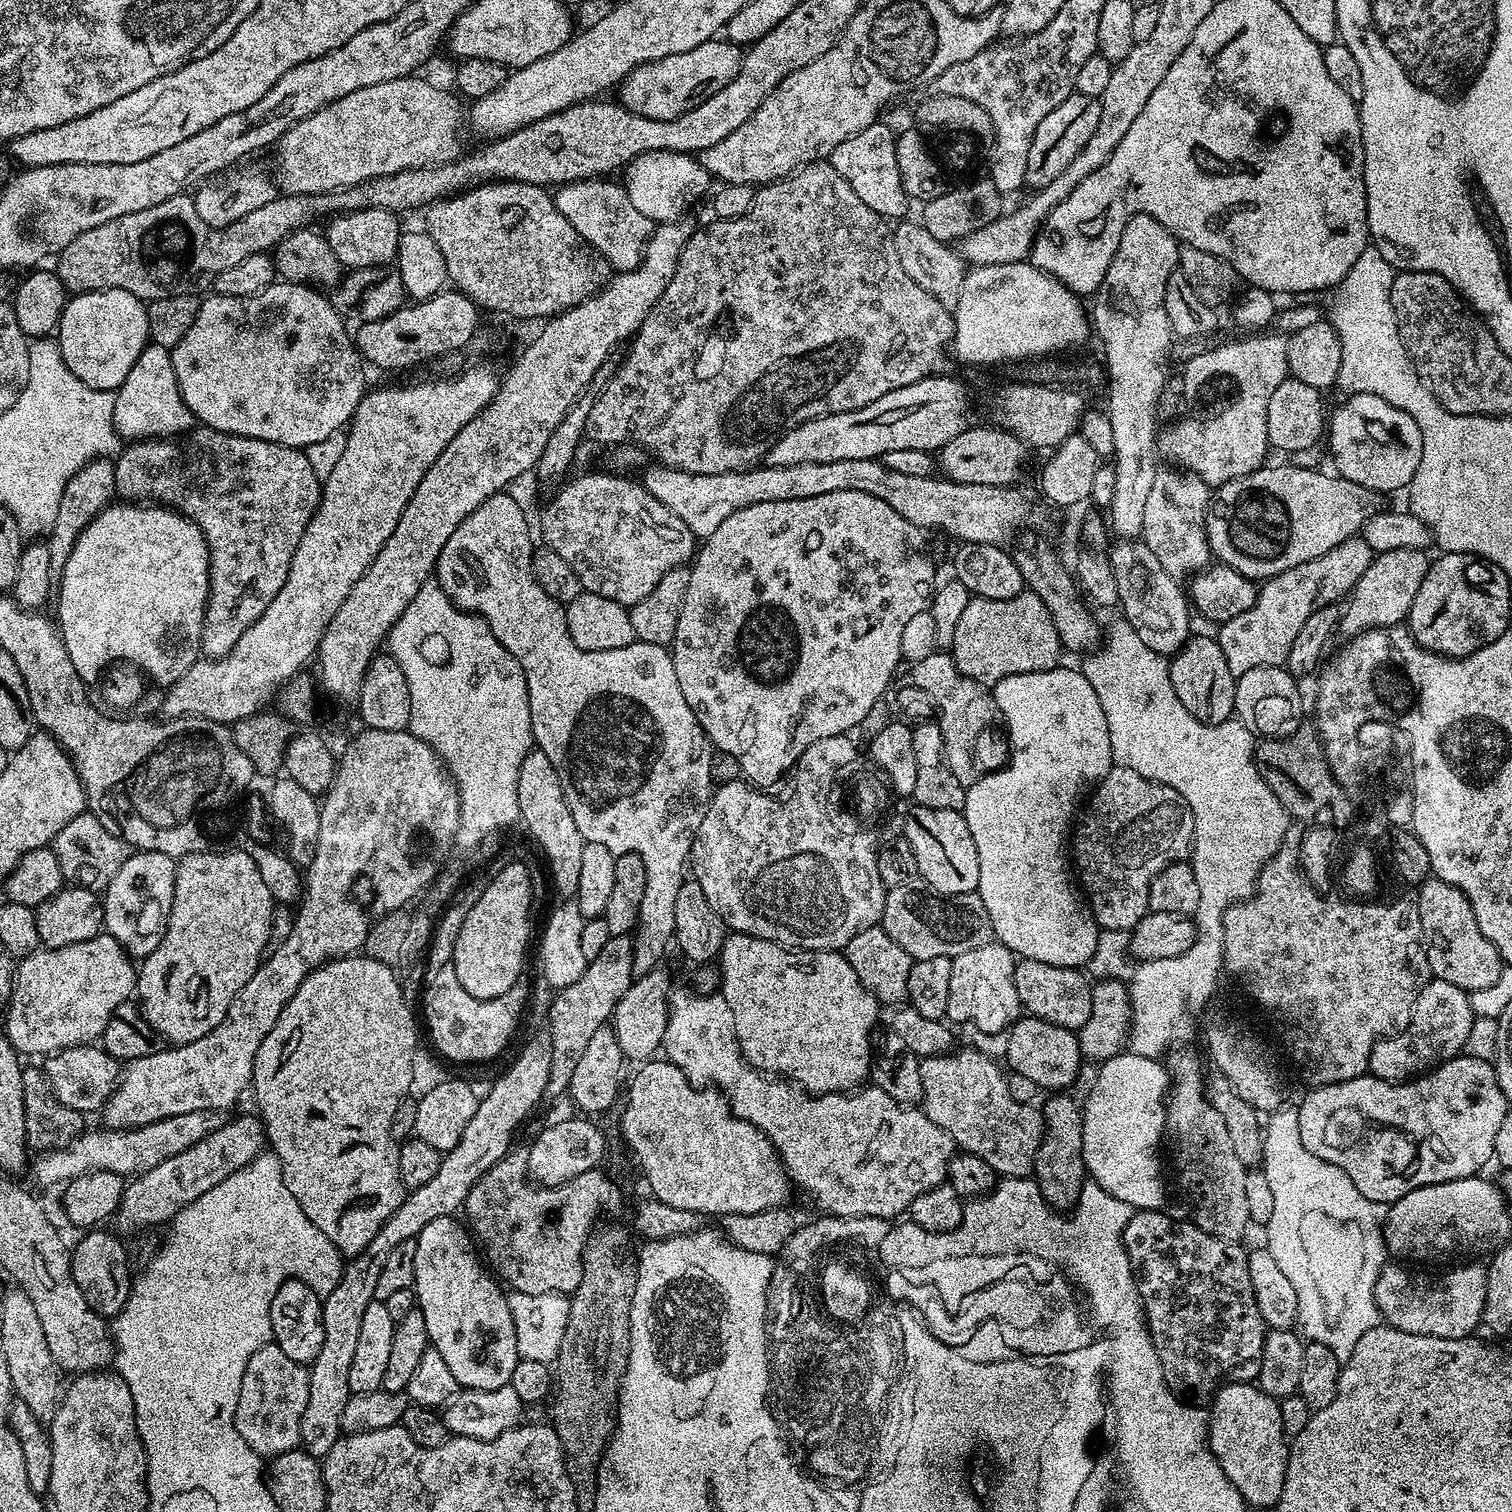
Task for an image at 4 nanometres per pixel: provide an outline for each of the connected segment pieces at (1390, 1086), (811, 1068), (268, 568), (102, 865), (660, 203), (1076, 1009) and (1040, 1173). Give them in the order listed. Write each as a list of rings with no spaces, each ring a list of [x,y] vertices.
[[[1465,1054],[1455,1056],[1454,1059],[1439,1064],[1432,1071],[1403,1082],[1380,1080],[1377,1076],[1365,1074],[1358,1078],[1350,1078],[1346,1082],[1322,1084],[1313,1087],[1311,1091],[1312,1093],[1301,1104],[1298,1104],[1298,1130],[1302,1134],[1302,1146],[1306,1146],[1306,1150],[1310,1150],[1310,1154],[1318,1154],[1318,1158],[1338,1166],[1338,1170],[1346,1170],[1346,1178],[1350,1178],[1350,1182],[1354,1182],[1354,1186],[1358,1186],[1358,1190],[1362,1190],[1362,1194],[1366,1194],[1366,1198],[1385,1206],[1410,1194],[1410,1190],[1415,1188],[1483,1173],[1485,1171],[1483,1168],[1487,1166],[1488,1160],[1490,1164],[1494,1156],[1494,1138],[1498,1138],[1498,1126],[1502,1126],[1502,1118],[1506,1118],[1506,1114],[1510,1110],[1510,1102],[1498,1086],[1495,1067],[1487,1059],[1470,1057]]]
[[[741,932],[725,935],[718,957],[718,988],[726,998],[740,1053],[754,1068],[775,1074],[809,1094],[849,1093],[869,1079],[874,1063],[872,1027],[878,1002],[858,982],[854,966],[840,952],[806,952],[784,948]]]
[[[203,426],[193,427],[187,434],[181,434],[175,438],[133,440],[125,443],[119,449],[114,460],[116,496],[128,502],[151,502],[157,506],[174,508],[186,518],[190,518],[190,522],[194,522],[206,538],[208,561],[210,562],[210,570],[208,571],[210,582],[208,583],[208,605],[204,615],[202,642],[200,643],[201,653],[205,657],[227,656],[229,652],[232,652],[234,646],[239,644],[245,630],[254,626],[254,622],[258,618],[262,618],[262,610],[266,610],[266,606],[270,606],[270,602],[274,602],[274,594],[278,594],[278,590],[282,590],[282,586],[286,582],[286,574],[290,570],[290,562],[296,557],[298,542],[302,542],[302,534],[320,504],[322,480],[319,475],[316,477],[316,468],[308,461],[308,455],[307,451],[299,448],[287,448],[285,444],[275,444],[249,436],[235,436],[229,432],[215,432],[212,428]]]
[[[86,810],[78,818],[66,822],[62,830],[58,830],[50,847],[58,858],[58,866],[62,866],[65,881],[75,882],[82,888],[103,890],[114,878],[114,874],[122,870],[122,862],[126,862],[130,855],[130,845],[125,842],[123,836],[107,826],[109,827],[99,815]]]
[[[647,152],[626,165],[628,177],[622,180],[630,202],[653,222],[676,222],[704,191],[709,191],[710,177],[695,155],[687,152]]]
[[[1017,959],[1012,977],[1014,990],[1018,990],[1021,1009],[1027,1015],[1054,1022],[1054,1026],[1079,1030],[1086,1026],[1086,1018],[1090,1018],[1092,1001],[1092,984],[1083,976],[1084,974],[1083,971],[1074,968],[1050,966],[1050,962]]]
[[[1052,1094],[1045,1104],[1042,1104],[1044,1118],[1044,1136],[1040,1139],[1040,1145],[1036,1150],[1034,1161],[1034,1184],[1040,1189],[1040,1196],[1053,1210],[1068,1210],[1080,1199],[1080,1191],[1086,1182],[1084,1171],[1084,1159],[1082,1158],[1082,1122],[1084,1113],[1081,1105],[1076,1104],[1068,1097],[1068,1094]]]

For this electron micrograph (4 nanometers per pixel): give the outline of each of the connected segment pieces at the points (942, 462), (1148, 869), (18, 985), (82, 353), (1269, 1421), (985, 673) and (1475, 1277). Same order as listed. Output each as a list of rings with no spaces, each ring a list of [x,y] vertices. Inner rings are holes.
[[[969,426],[958,438],[950,438],[944,446],[938,449],[938,468],[945,477],[959,484],[973,484],[974,486],[994,486],[1006,488],[1017,483],[1020,471],[1030,455],[1029,449],[1014,434],[1005,428],[989,426],[989,428],[975,428]]]
[[[1113,766],[1106,778],[1102,778],[1087,797],[1086,807],[1079,813],[1070,836],[1070,856],[1096,925],[1105,933],[1127,933],[1135,928],[1136,923],[1150,910],[1150,882],[1168,864],[1184,860],[1189,855],[1191,843],[1192,812],[1187,802],[1178,794],[1178,790],[1142,778],[1134,774],[1134,770]]]
[[[107,934],[61,948],[41,947],[16,965],[2,1031],[25,1057],[44,1058],[63,1048],[99,1041],[114,1010],[133,999],[137,971],[133,957]]]
[[[117,288],[75,293],[60,315],[58,343],[64,361],[80,380],[91,388],[115,392],[126,382],[138,354],[150,343],[145,301]]]
[[[1225,1382],[1216,1389],[1210,1403],[1212,1412],[1208,1416],[1208,1451],[1216,1456],[1216,1462],[1222,1466],[1224,1476],[1230,1478],[1234,1491],[1242,1494],[1249,1506],[1253,1509],[1271,1509],[1280,1501],[1290,1447],[1282,1430],[1280,1400],[1266,1394],[1252,1382]]]
[[[1027,590],[1005,600],[973,596],[966,610],[962,610],[950,649],[952,661],[960,673],[985,686],[995,686],[1002,678],[1014,674],[1045,672],[1061,667],[1060,652],[1062,645],[1058,630],[1054,630],[1050,610],[1046,610],[1038,594]]]
[[[1388,1262],[1384,1267],[1380,1269],[1380,1277],[1378,1282],[1374,1286],[1374,1298],[1376,1299],[1376,1305],[1380,1311],[1381,1321],[1387,1327],[1397,1328],[1398,1330],[1406,1330],[1406,1334],[1426,1334],[1427,1336],[1433,1336],[1434,1338],[1462,1338],[1463,1336],[1472,1336],[1475,1333],[1475,1328],[1481,1327],[1484,1319],[1484,1307],[1486,1306],[1486,1278],[1488,1277],[1487,1267],[1483,1263],[1481,1264],[1460,1264],[1457,1268],[1448,1268],[1445,1272],[1411,1272],[1411,1267],[1405,1266],[1400,1262]]]

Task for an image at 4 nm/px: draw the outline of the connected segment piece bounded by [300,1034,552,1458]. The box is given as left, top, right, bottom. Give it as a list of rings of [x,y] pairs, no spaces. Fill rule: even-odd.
[[[540,1034],[517,1054],[516,1061],[493,1082],[492,1089],[485,1096],[483,1093],[479,1097],[474,1110],[474,1118],[470,1118],[466,1130],[462,1130],[462,1138],[458,1138],[458,1146],[454,1146],[454,1150],[443,1153],[442,1166],[438,1166],[438,1174],[434,1174],[434,1178],[430,1178],[430,1182],[426,1182],[426,1186],[413,1188],[405,1195],[402,1206],[398,1206],[398,1210],[394,1210],[394,1214],[390,1214],[390,1218],[386,1218],[382,1230],[378,1230],[378,1234],[374,1234],[374,1238],[370,1238],[370,1246],[363,1248],[358,1255],[351,1257],[345,1263],[344,1273],[338,1286],[334,1286],[334,1290],[330,1290],[328,1295],[323,1297],[322,1326],[324,1327],[324,1337],[322,1338],[322,1350],[318,1350],[318,1358],[314,1358],[308,1368],[310,1398],[306,1398],[306,1410],[302,1410],[302,1426],[300,1427],[300,1442],[303,1451],[310,1453],[311,1456],[322,1458],[328,1453],[330,1446],[334,1446],[334,1442],[342,1439],[340,1430],[342,1410],[345,1408],[350,1395],[348,1391],[350,1362],[354,1362],[354,1349],[358,1347],[358,1330],[362,1327],[362,1317],[366,1311],[366,1306],[370,1306],[370,1302],[376,1299],[378,1274],[382,1274],[382,1266],[386,1262],[390,1250],[394,1250],[394,1246],[398,1246],[401,1242],[415,1240],[422,1230],[422,1226],[434,1222],[434,1218],[459,1213],[464,1207],[464,1200],[470,1194],[474,1182],[478,1182],[478,1178],[482,1178],[482,1174],[486,1174],[486,1170],[490,1170],[490,1166],[494,1166],[507,1152],[512,1151],[514,1147],[512,1139],[516,1136],[516,1127],[535,1110],[536,1103],[540,1099],[545,1099],[550,1076],[551,1053],[552,1047],[547,1035]]]

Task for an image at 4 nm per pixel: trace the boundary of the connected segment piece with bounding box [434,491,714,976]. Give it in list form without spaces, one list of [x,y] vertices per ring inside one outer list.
[[[507,491],[494,494],[490,498],[486,498],[486,502],[482,502],[482,506],[478,506],[478,510],[474,510],[474,514],[470,514],[462,522],[462,526],[458,526],[458,530],[454,530],[454,534],[450,534],[450,542],[446,542],[446,546],[442,550],[440,555],[440,561],[436,564],[436,570],[434,573],[435,579],[440,585],[440,589],[445,592],[451,599],[453,604],[457,608],[462,608],[466,612],[472,612],[475,616],[480,616],[488,623],[490,630],[494,634],[494,638],[498,638],[498,642],[502,642],[502,646],[506,646],[506,650],[510,650],[510,654],[514,654],[514,658],[518,662],[518,666],[522,666],[522,670],[526,674],[526,686],[528,687],[528,697],[530,698],[530,718],[532,722],[532,738],[535,747],[546,754],[546,758],[550,758],[550,762],[554,762],[554,770],[558,770],[558,778],[562,782],[564,787],[564,793],[566,794],[566,802],[570,806],[570,814],[574,814],[574,822],[578,825],[578,834],[582,834],[585,844],[590,842],[598,842],[598,846],[606,846],[606,850],[610,850],[614,855],[621,856],[622,854],[638,854],[642,858],[642,862],[646,862],[646,894],[642,894],[642,906],[640,907],[640,913],[638,914],[638,922],[634,929],[634,935],[632,936],[632,953],[634,954],[634,968],[633,973],[636,976],[645,976],[648,972],[657,971],[660,959],[664,956],[664,951],[667,950],[668,944],[670,948],[670,941],[675,937],[676,931],[674,930],[674,901],[678,898],[678,890],[683,886],[686,879],[686,869],[690,864],[690,857],[692,855],[692,847],[694,846],[694,834],[698,834],[698,826],[702,826],[702,818],[706,814],[708,809],[708,801],[712,799],[712,793],[714,791],[714,781],[712,778],[712,761],[714,759],[714,745],[712,739],[710,739],[702,730],[702,726],[696,720],[694,710],[690,710],[690,702],[686,702],[686,697],[682,694],[682,686],[678,682],[678,673],[674,670],[674,662],[672,661],[672,653],[665,646],[654,646],[653,644],[642,644],[634,642],[630,646],[625,648],[619,648],[618,650],[582,650],[578,646],[574,646],[574,638],[570,638],[570,630],[566,626],[566,614],[564,613],[565,605],[558,603],[554,598],[550,598],[550,594],[546,594],[546,590],[542,590],[542,586],[538,586],[538,578],[534,578],[534,570],[532,569],[532,553],[534,551],[534,543],[532,544],[532,532],[528,529],[528,520],[524,517],[524,508],[515,500],[514,497],[508,496]]]

